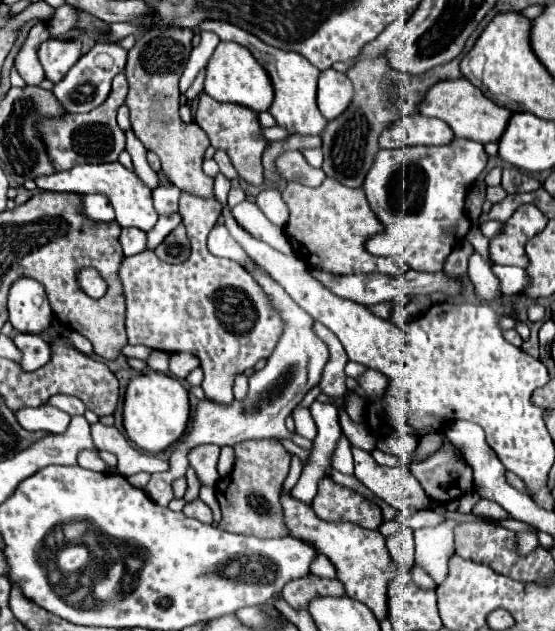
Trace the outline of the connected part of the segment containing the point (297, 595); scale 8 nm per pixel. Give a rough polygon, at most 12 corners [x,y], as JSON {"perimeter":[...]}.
{"perimeter":[[315,574],[289,580],[281,596],[307,608],[317,596],[345,596],[339,580]]}

